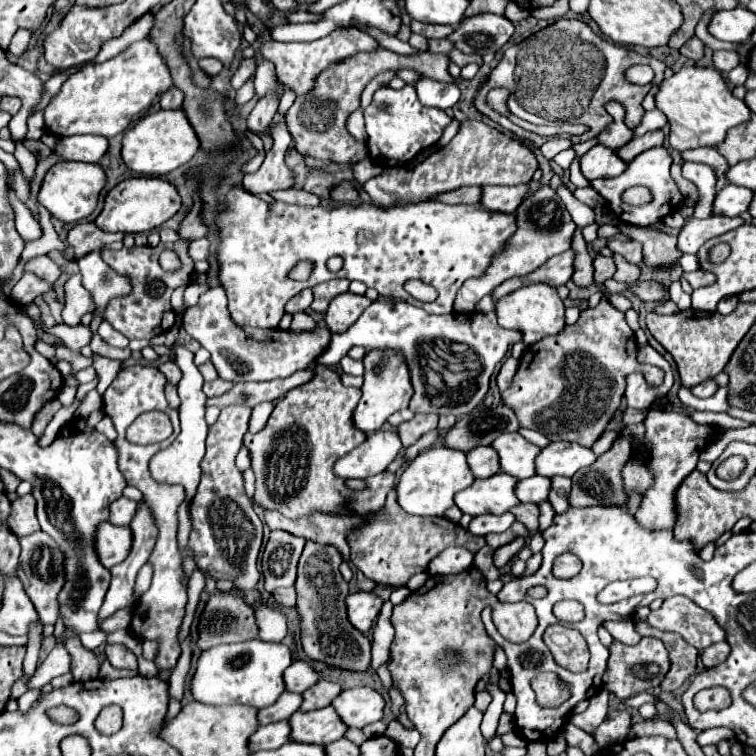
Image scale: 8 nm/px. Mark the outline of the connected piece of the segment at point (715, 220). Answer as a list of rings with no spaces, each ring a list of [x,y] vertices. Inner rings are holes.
[[[685,199],[679,208],[680,214],[689,219],[689,224],[679,234],[679,248],[685,254],[697,254],[699,246],[711,238],[717,238],[729,230],[743,226],[743,218],[727,218],[727,216],[709,216],[705,220],[693,218],[694,203]]]

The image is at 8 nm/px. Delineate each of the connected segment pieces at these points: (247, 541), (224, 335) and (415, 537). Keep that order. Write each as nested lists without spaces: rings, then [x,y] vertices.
[[[231,404],[221,410],[217,422],[209,426],[207,452],[201,460],[201,482],[191,500],[193,530],[189,548],[195,552],[195,564],[201,572],[219,578],[233,578],[235,592],[253,590],[261,574],[257,570],[257,554],[263,538],[263,524],[245,496],[243,476],[235,466],[235,456],[241,450],[243,434],[247,432],[251,408],[245,404]]]
[[[220,285],[201,294],[199,302],[193,308],[187,308],[183,330],[209,350],[219,378],[231,382],[265,382],[291,376],[317,360],[331,342],[331,332],[325,326],[315,326],[313,330],[279,330],[279,340],[271,338],[273,330],[237,326],[231,320],[228,299]]]
[[[391,490],[387,494],[385,512],[375,512],[367,518],[353,536],[351,542],[351,562],[373,582],[385,586],[405,586],[407,580],[427,570],[427,564],[447,546],[465,546],[471,552],[477,552],[485,546],[483,536],[473,536],[469,530],[453,524],[447,518],[423,518],[423,516],[409,516],[397,504],[397,492]]]

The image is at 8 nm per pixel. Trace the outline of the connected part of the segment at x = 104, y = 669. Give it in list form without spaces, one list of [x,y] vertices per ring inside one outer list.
[[[107,660],[101,664],[99,678],[125,678],[125,676],[133,676],[133,674],[129,670],[117,670],[117,668],[113,668]]]

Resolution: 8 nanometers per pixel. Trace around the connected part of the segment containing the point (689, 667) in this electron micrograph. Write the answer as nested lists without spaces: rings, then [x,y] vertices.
[[[641,622],[635,626],[635,630],[641,636],[655,636],[661,638],[663,644],[669,650],[671,656],[671,670],[665,676],[665,680],[661,682],[663,690],[677,690],[679,686],[683,686],[683,682],[695,672],[695,664],[697,664],[697,648],[689,646],[681,636],[677,636],[675,632],[659,632],[653,626]]]

